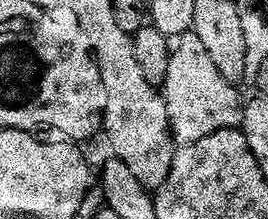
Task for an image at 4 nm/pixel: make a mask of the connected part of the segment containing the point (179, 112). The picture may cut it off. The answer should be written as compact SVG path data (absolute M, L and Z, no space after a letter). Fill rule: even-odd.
M191 30L183 34L173 45L169 71L162 87L173 141L189 146L214 132L239 129L244 122L244 102L237 90L215 67L196 32Z

